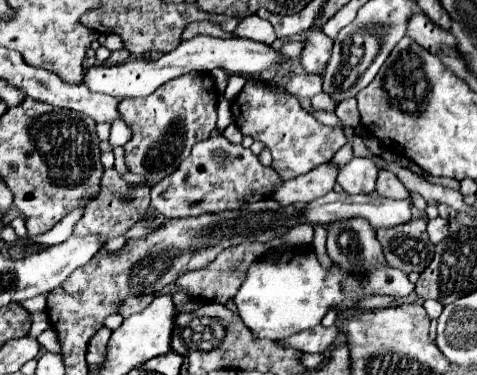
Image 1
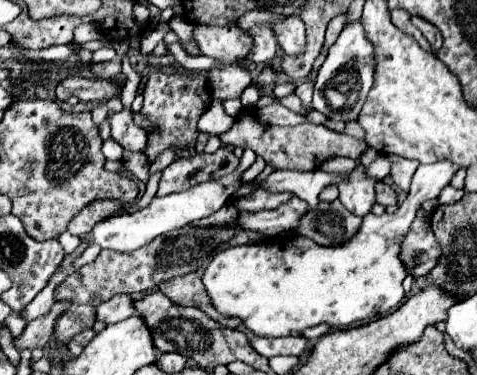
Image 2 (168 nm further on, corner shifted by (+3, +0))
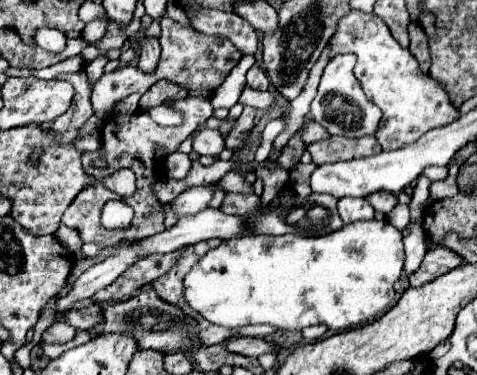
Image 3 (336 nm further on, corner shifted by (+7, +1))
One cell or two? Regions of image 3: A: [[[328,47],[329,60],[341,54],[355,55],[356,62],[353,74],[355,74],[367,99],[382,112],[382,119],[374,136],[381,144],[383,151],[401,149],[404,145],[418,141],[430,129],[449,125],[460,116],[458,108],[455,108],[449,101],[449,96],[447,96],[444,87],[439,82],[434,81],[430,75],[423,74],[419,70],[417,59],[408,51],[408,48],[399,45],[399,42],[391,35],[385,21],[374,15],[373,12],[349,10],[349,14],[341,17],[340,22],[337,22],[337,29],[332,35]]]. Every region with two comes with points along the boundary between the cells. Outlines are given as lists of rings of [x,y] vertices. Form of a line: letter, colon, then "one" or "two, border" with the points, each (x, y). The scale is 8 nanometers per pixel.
A: one

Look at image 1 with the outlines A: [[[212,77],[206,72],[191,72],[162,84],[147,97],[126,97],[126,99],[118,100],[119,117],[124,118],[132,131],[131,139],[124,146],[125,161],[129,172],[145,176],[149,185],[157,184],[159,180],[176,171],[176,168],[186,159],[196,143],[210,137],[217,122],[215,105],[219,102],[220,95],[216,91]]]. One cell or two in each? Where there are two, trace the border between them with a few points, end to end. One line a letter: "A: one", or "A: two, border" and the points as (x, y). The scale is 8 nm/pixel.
A: one

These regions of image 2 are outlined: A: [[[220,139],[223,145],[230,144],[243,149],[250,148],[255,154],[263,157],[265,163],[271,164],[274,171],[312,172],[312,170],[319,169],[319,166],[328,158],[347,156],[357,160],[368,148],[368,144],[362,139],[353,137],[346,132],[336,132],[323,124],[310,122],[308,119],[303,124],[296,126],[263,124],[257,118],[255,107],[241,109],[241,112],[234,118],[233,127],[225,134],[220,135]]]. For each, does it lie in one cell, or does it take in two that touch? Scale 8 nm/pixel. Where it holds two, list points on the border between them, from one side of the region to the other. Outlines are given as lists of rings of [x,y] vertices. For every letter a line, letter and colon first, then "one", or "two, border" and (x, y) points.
A: one

